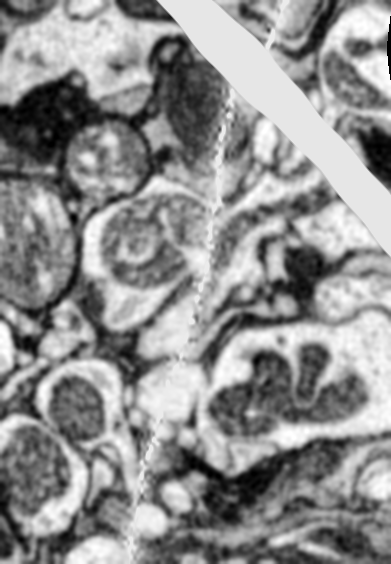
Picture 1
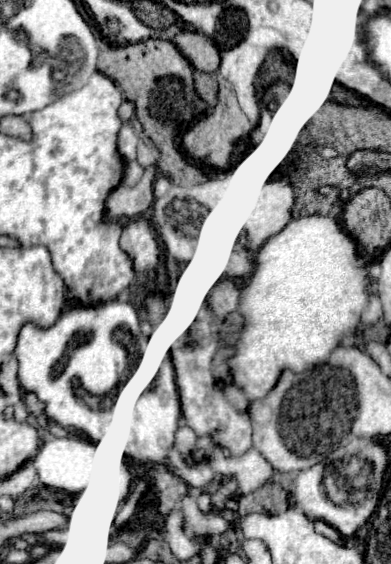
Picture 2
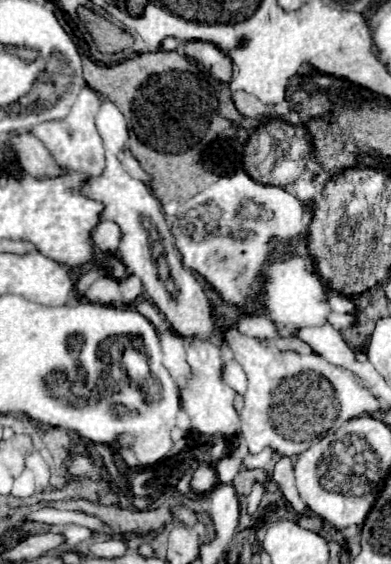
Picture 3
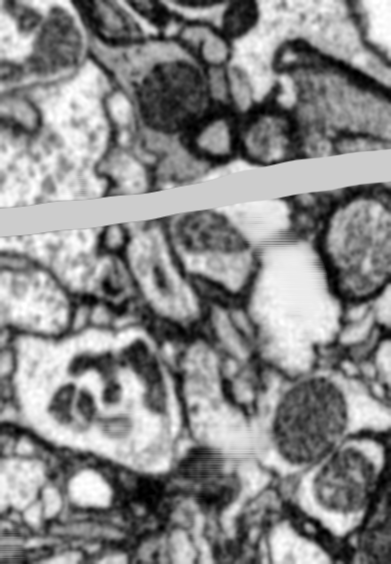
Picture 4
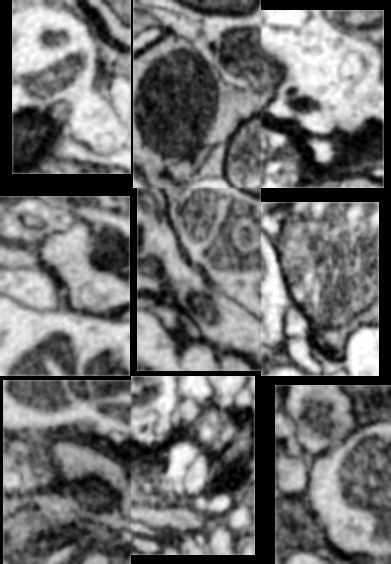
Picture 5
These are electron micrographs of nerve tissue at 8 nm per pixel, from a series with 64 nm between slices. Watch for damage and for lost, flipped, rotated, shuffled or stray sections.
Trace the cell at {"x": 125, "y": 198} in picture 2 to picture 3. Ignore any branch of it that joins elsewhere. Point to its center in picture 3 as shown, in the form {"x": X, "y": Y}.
{"x": 108, "y": 235}

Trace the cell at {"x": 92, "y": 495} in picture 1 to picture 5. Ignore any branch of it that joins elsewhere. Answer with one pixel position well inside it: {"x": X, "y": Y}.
{"x": 292, "y": 475}

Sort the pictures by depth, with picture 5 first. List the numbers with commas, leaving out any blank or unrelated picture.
5, 1, 3, 4, 2

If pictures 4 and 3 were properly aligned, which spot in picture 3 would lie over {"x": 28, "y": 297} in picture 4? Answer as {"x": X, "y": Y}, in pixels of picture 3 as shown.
{"x": 27, "y": 277}

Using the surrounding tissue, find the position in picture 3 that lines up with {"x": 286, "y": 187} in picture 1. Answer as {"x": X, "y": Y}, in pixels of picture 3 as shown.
{"x": 88, "y": 174}

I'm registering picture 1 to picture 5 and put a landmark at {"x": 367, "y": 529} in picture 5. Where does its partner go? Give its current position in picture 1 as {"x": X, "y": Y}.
{"x": 46, "y": 516}

